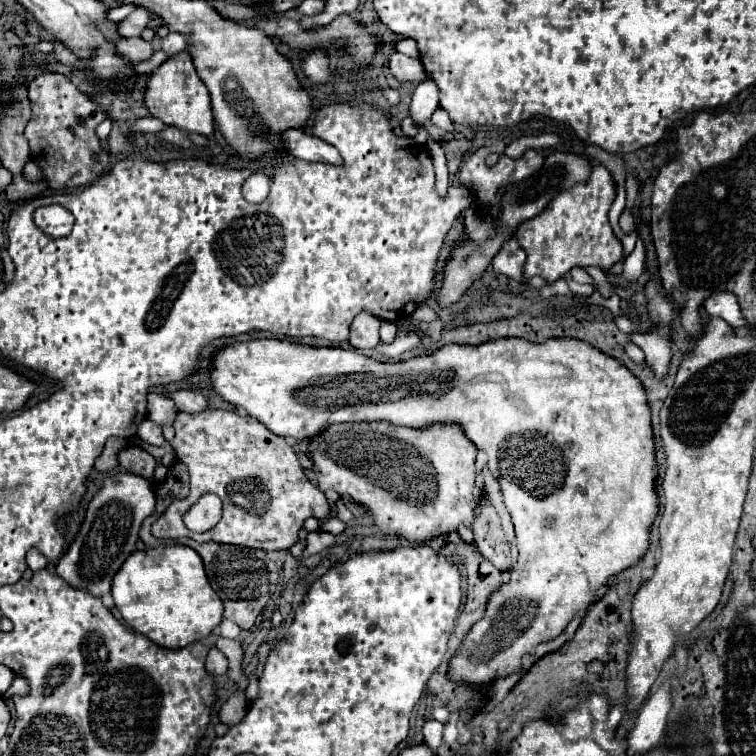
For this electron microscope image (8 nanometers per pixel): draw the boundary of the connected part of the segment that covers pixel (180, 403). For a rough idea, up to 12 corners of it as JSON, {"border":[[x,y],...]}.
{"border":[[178,389],[168,393],[176,409],[200,413],[208,399],[196,391]]}

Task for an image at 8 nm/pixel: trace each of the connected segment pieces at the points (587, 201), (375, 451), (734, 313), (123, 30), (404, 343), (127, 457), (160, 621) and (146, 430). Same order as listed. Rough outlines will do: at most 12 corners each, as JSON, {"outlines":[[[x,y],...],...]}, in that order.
{"outlines":[[[602,165],[516,227],[524,277],[554,285],[572,267],[624,259]],[[338,423],[318,487],[384,535],[472,527],[476,445],[458,425]],[[720,291],[704,301],[704,310],[733,328],[746,321],[736,297]],[[138,7],[120,21],[122,37],[136,37],[148,25],[150,14]],[[398,331],[392,345],[382,345],[380,353],[390,359],[400,357],[420,345],[414,331]],[[142,447],[120,451],[120,465],[136,475],[152,479],[156,459]],[[183,544],[134,551],[112,581],[160,647],[212,633],[222,601]],[[150,419],[138,427],[138,437],[150,445],[164,445],[162,427]]]}

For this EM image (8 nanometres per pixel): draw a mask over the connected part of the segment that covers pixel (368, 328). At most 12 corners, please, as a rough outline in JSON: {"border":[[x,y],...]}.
{"border":[[360,313],[350,327],[350,343],[374,349],[380,343],[380,319]]}

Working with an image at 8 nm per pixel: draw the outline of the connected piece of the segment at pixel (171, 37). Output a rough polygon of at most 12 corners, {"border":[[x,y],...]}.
{"border":[[168,33],[162,49],[172,57],[186,49],[188,37]]}

